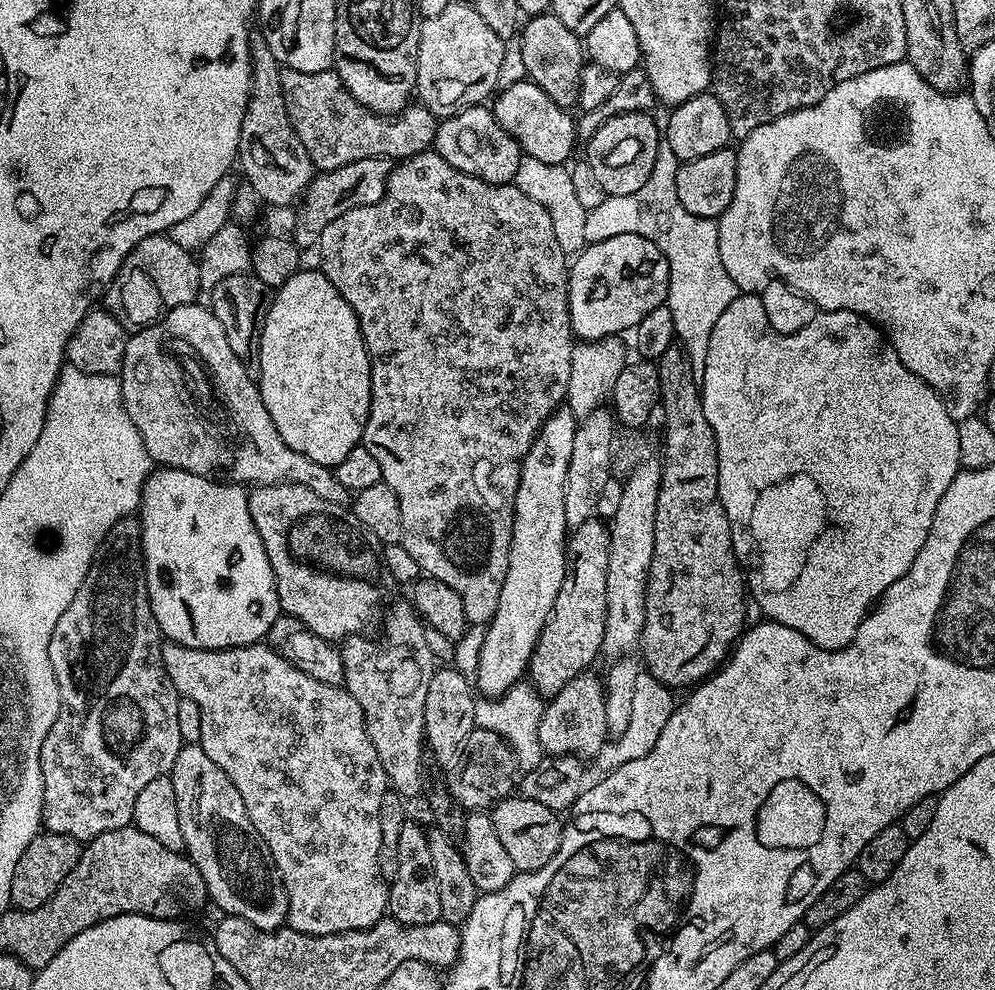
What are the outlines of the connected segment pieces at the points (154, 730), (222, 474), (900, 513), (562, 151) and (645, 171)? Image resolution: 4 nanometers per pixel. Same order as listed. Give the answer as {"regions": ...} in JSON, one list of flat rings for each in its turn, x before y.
{"regions":[[[135,515,124,516,109,530,108,535,100,543,100,551,95,561,90,566,78,594,66,606,62,618,52,631,50,638,50,666,54,670,54,678,58,682,58,694,60,695,60,707,62,711,54,722,50,734,46,734,46,742,42,742,42,782,44,783,44,822,43,827,54,834,66,834,70,838,81,842,87,842,98,838,98,834,106,834,110,830,127,828,132,824,134,814,134,801,138,799,138,793,154,778,167,776,174,766,174,758,178,758,182,747,182,741,178,734,178,702,180,693,177,692,174,682,166,674,166,666,162,666,162,650,160,649,162,637,160,627,152,613,150,598,146,590,146,578,144,577,144,555,140,549,140,521]],[[193,302,177,308,169,308,155,324,133,331,128,338,126,354,122,358,118,379,122,386,122,398,126,406,126,414,130,414,130,422,134,422,134,426,138,426,138,434,142,434,142,442,146,442,146,450,152,461,157,465,186,470,190,474,207,476,213,480,231,482,241,486,301,484,306,486,306,490,314,490,314,494,318,494,318,498,326,498,326,502,334,502,335,504,344,504,349,499,350,494,342,486,342,482,338,482,333,469,322,466,311,458,306,458,306,454,298,454,298,450,290,450,290,446,286,446,286,442,282,442,282,438,270,418,270,410,266,410,266,406,260,397,259,383,250,374,246,374,244,363,240,361,238,354,234,354,234,350,230,350,230,342,226,342,226,330,222,330,222,322,218,322,218,318,212,312,211,307,204,305,203,308,200,302]],[[737,294,734,302,730,302,730,306,726,306,726,311,718,317,718,323,715,324,714,331,710,333,710,346,706,350,706,366,704,367,699,385,702,406,706,410,706,422,710,422,710,430,714,430,716,449,718,450,718,494,720,495,722,506,726,510,726,518,730,522,734,554,741,569,746,573,746,588,754,601,755,607,757,604,764,611,763,615,767,619,778,622,782,626,790,626,790,630,798,630,798,634,810,638,810,642,814,642,820,648,833,652,839,648,846,647,858,634,858,626,863,622,876,601,879,600,880,595,890,586,894,586,894,582,898,582,898,578,902,578,902,574,906,574,906,570,910,570,910,566,914,566,914,558,918,558,918,550,922,550,922,545,926,542,926,534,930,534,930,526,934,522,934,514,938,510,938,502,942,502,942,494,946,494,946,486,950,486,950,482,954,482,954,478,962,471,958,421,950,418,950,414,944,405,944,397,931,388,925,380,915,376,904,365,902,358,898,358,898,354,887,336,876,325,868,321,866,317,854,314,850,310,817,311,813,320,804,329,798,330,797,333,783,336,783,334,776,333,771,328,761,297,756,294]],[[525,78,508,88,500,88,495,93,495,100,496,104,491,105,491,110,496,115,496,121,502,126,502,130,516,139,523,155,561,165,567,165,573,159,572,150,578,145,576,120,569,109,552,101,546,90]],[[647,112,618,114,602,122,602,126,598,126,595,134,587,140,586,159,605,194,634,194,634,190,646,186,646,178,650,178,650,170,654,170,654,158,658,158,658,146,662,142,661,125,659,128,652,118]]]}

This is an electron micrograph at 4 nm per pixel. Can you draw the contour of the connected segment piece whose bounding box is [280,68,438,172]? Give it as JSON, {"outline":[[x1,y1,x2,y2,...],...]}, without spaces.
{"outline":[[284,68,280,77,282,98,286,98,290,122,298,142,306,146,313,169,329,172,350,162,358,162,358,158,375,156,387,156,389,160,399,162,433,147,438,118,419,102,409,103,403,112,395,116,381,116,359,104,349,94,335,70,303,72]]}

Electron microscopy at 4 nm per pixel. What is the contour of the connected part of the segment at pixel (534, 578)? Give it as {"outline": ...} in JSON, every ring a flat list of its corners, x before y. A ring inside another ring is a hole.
{"outline":[[568,407,557,408,520,461,506,582,502,582,498,610,494,610,494,618,486,625,474,677,475,687,488,698,498,697,510,686,521,683,554,598,562,590,570,535,566,522,566,470,570,470,577,423,577,416]]}

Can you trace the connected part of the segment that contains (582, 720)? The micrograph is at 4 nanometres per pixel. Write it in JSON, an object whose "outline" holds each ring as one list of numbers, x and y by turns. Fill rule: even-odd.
{"outline":[[591,671,580,673,557,696,551,697,544,705,544,713,540,719,538,736,541,749,549,757,579,756,595,758,602,746,609,739,606,726,606,698,604,697,605,681,592,676]]}

